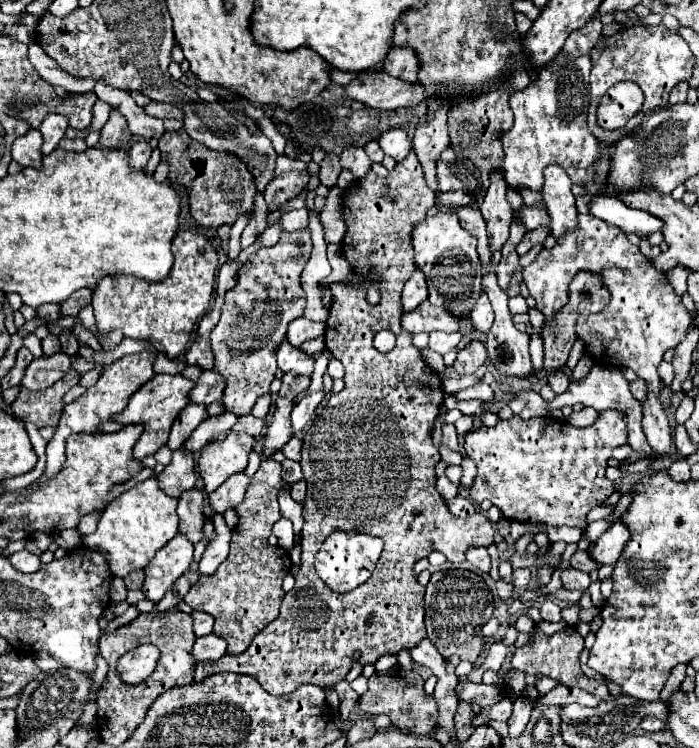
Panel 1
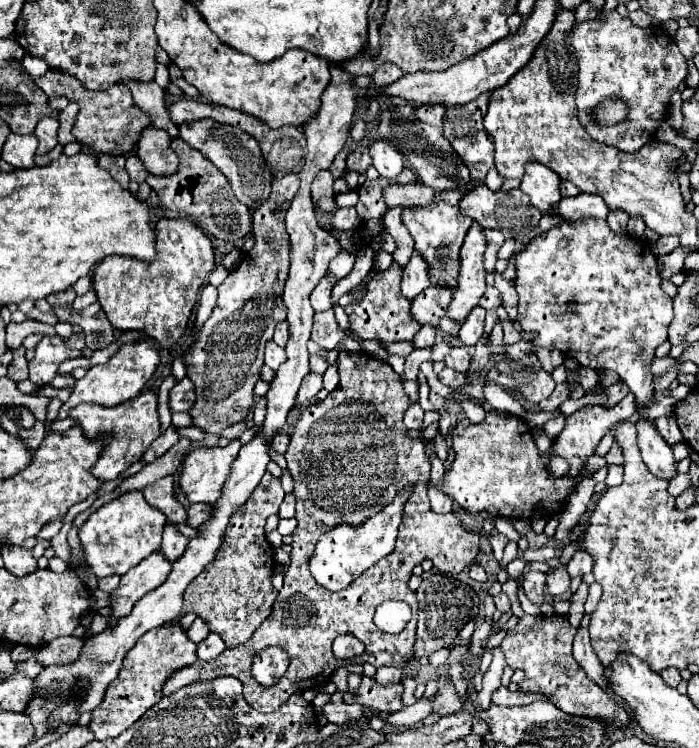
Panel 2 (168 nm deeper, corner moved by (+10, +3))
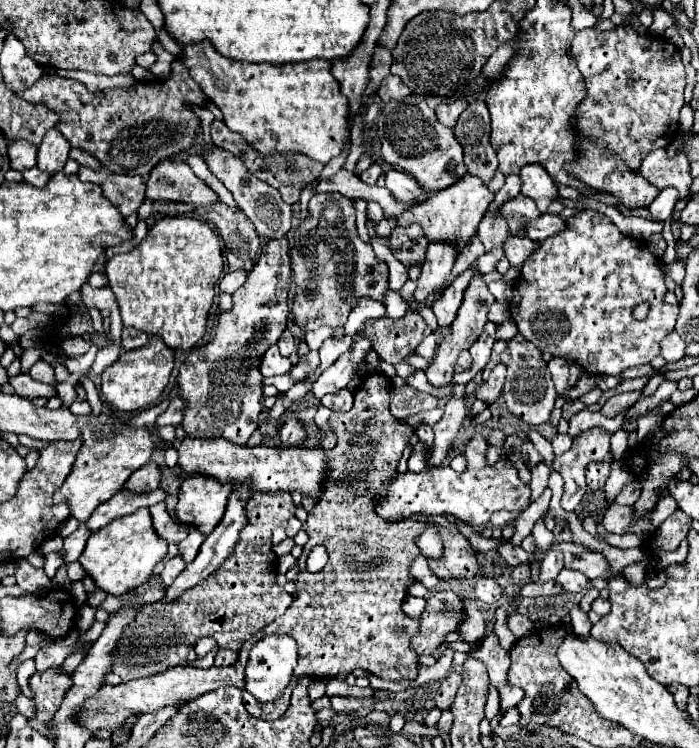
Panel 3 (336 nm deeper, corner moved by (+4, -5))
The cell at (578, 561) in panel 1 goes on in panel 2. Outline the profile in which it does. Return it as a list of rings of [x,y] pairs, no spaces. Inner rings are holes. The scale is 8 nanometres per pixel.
[[[540,547],[540,549],[526,549],[524,551],[524,561],[526,563],[532,563],[532,561],[544,561],[544,563],[548,563],[550,567],[556,567],[558,565],[558,555],[560,555],[560,551],[556,549],[556,547]]]

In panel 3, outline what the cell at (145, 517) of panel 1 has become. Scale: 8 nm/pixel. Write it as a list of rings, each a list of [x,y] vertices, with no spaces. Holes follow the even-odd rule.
[[[138,509],[92,533],[78,561],[82,563],[84,571],[92,575],[98,589],[110,595],[124,595],[126,591],[146,583],[146,579],[152,575],[152,569],[166,557],[166,553],[168,553],[168,541],[154,531],[150,511]]]

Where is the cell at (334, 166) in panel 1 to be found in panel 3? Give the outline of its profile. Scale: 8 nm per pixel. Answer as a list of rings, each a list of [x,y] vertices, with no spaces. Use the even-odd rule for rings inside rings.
[[[318,193],[310,199],[308,217],[294,233],[294,249],[290,255],[296,281],[292,317],[304,329],[344,325],[350,309],[360,297],[384,299],[388,289],[388,267],[384,261],[376,259],[372,247],[358,237],[354,207],[344,195]]]

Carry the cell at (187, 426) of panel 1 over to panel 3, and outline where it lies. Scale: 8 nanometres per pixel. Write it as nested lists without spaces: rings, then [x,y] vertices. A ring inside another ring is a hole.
[[[146,463],[138,471],[134,471],[134,475],[130,475],[124,489],[130,489],[136,493],[150,491],[160,485],[160,479],[162,479],[162,469],[156,463]]]

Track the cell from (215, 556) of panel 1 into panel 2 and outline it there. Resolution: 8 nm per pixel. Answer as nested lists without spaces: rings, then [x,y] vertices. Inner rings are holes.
[[[168,475],[156,483],[150,483],[142,493],[144,499],[156,507],[158,511],[162,511],[166,515],[168,521],[172,523],[186,523],[186,509],[174,499],[174,491],[172,491],[174,479]]]

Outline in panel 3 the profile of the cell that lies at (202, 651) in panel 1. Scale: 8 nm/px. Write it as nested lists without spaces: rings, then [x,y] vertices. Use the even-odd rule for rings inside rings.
[[[218,649],[214,665],[216,665],[216,667],[226,667],[226,665],[234,663],[236,659],[238,659],[238,653],[236,653],[236,651],[230,651],[230,649]]]

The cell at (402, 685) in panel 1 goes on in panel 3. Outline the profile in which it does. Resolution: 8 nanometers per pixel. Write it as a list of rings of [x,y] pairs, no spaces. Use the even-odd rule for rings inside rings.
[[[332,697],[332,709],[334,711],[356,711],[362,707],[362,699],[352,697]]]

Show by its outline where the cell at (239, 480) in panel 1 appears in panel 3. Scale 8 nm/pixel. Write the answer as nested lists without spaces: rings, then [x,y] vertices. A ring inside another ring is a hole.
[[[188,527],[188,537],[178,545],[180,555],[186,559],[186,563],[190,563],[198,555],[202,541],[204,541],[204,535],[198,531],[198,527]]]

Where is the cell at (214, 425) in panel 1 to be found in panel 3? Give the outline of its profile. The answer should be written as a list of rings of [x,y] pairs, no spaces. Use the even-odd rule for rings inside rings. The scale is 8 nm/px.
[[[162,487],[154,489],[154,491],[146,491],[146,493],[134,493],[134,491],[118,491],[110,501],[102,503],[92,517],[88,519],[88,529],[90,531],[98,531],[100,527],[108,525],[110,521],[130,515],[132,511],[140,509],[140,507],[152,507],[154,503],[160,503],[166,499],[166,491]]]

